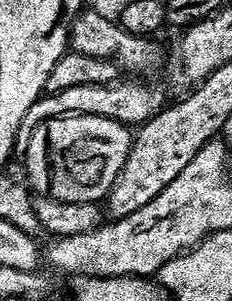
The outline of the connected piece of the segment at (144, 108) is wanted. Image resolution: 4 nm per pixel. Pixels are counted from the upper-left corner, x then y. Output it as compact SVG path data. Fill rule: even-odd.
M93 85L92 87L72 87L68 91L51 93L42 96L28 111L24 119L24 127L20 127L18 136L18 153L24 155L32 143L32 135L44 123L48 123L54 117L69 117L77 115L80 117L99 117L110 119L127 127L141 127L153 119L157 113L167 108L166 93L162 89L149 89L146 85Z

